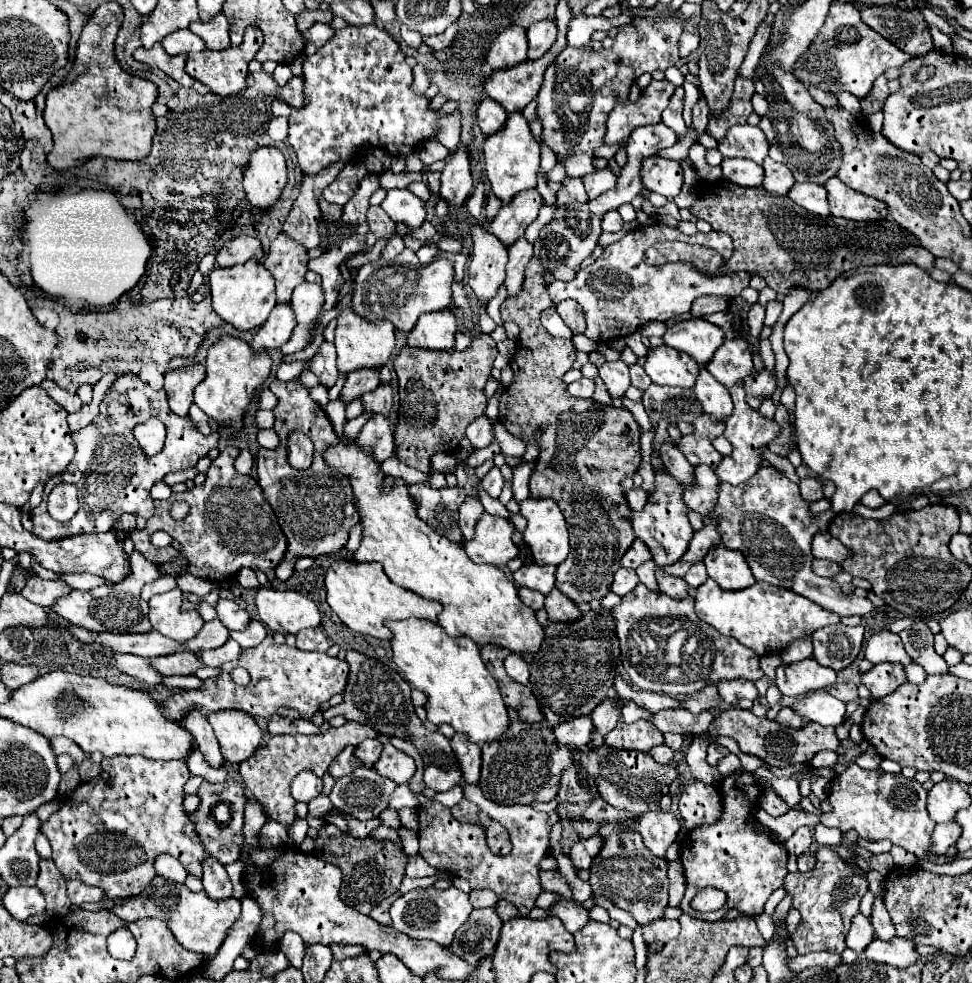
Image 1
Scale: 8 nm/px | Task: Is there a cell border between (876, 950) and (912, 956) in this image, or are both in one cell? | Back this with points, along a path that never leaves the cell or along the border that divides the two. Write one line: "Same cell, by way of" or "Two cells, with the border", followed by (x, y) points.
Same cell, by way of (894, 956)

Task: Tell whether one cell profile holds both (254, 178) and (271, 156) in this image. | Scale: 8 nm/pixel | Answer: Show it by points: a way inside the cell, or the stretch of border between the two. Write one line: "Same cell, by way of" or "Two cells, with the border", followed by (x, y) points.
Same cell, by way of (263, 168)

